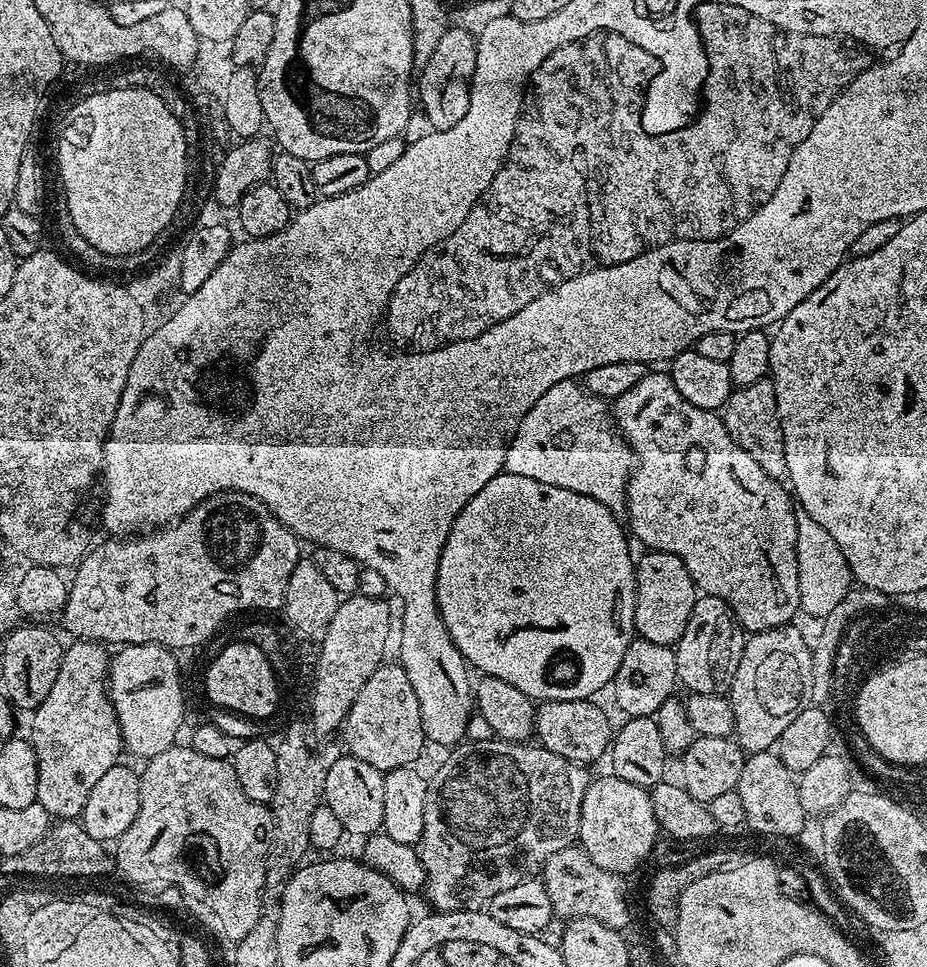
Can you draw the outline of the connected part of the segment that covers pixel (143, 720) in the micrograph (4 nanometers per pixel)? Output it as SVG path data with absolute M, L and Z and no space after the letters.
M126 644L119 649L120 652L111 657L110 660L110 695L112 697L112 705L116 711L116 717L120 723L120 739L123 747L128 748L136 756L141 756L141 761L147 762L153 760L158 754L162 754L162 750L173 747L177 743L176 735L180 732L180 723L184 720L184 688L180 685L180 664L175 660L173 653L169 649L162 647L160 644Z

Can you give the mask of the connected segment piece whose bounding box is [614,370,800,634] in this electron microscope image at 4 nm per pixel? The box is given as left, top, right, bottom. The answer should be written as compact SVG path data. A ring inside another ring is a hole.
M656 370L645 371L638 383L630 386L630 390L626 390L626 394L622 394L614 401L615 431L624 437L628 447L632 449L634 457L634 467L632 473L628 475L628 489L624 499L626 517L628 516L628 520L626 519L627 531L633 537L636 535L645 544L643 546L645 549L666 554L678 554L678 558L682 558L686 570L690 570L690 578L696 583L697 589L705 596L725 600L732 607L732 613L735 614L737 622L740 623L745 633L761 632L783 624L793 623L800 612L798 554L796 553L798 522L796 521L797 509L794 507L794 500L789 489L779 479L768 476L767 472L762 470L762 466L758 466L758 462L754 462L754 458L750 458L750 454L746 454L746 450L742 450L742 446L738 446L734 442L734 438L730 438L723 419L716 412L702 410L698 406L686 402L686 398L682 398L682 394L678 394L678 386L674 386L672 377L667 371L652 371Z

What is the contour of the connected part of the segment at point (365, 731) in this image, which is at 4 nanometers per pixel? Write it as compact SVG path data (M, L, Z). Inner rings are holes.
M385 662L366 678L366 686L358 690L358 698L354 698L354 706L350 706L343 722L343 736L348 743L347 751L362 758L362 762L370 762L379 772L417 763L426 745L422 710L418 706L418 694L414 694L414 686L410 686L410 678L399 662Z

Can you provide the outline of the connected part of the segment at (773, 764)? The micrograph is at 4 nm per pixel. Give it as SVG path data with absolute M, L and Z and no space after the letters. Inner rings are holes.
M775 751L745 755L736 792L742 798L745 825L761 832L761 837L766 838L770 834L798 834L805 831L806 813L800 797L800 785L797 777L780 761Z

